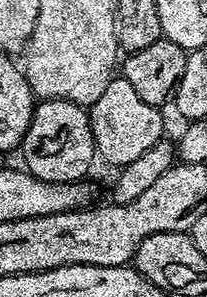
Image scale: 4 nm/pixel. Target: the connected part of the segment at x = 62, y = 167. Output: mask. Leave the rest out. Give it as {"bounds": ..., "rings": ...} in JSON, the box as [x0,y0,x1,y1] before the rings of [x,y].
{"bounds":[21,99,97,182],"rings":[[[49,99],[36,105],[21,147],[28,174],[46,182],[77,182],[88,177],[97,151],[88,111],[69,100]]]}

